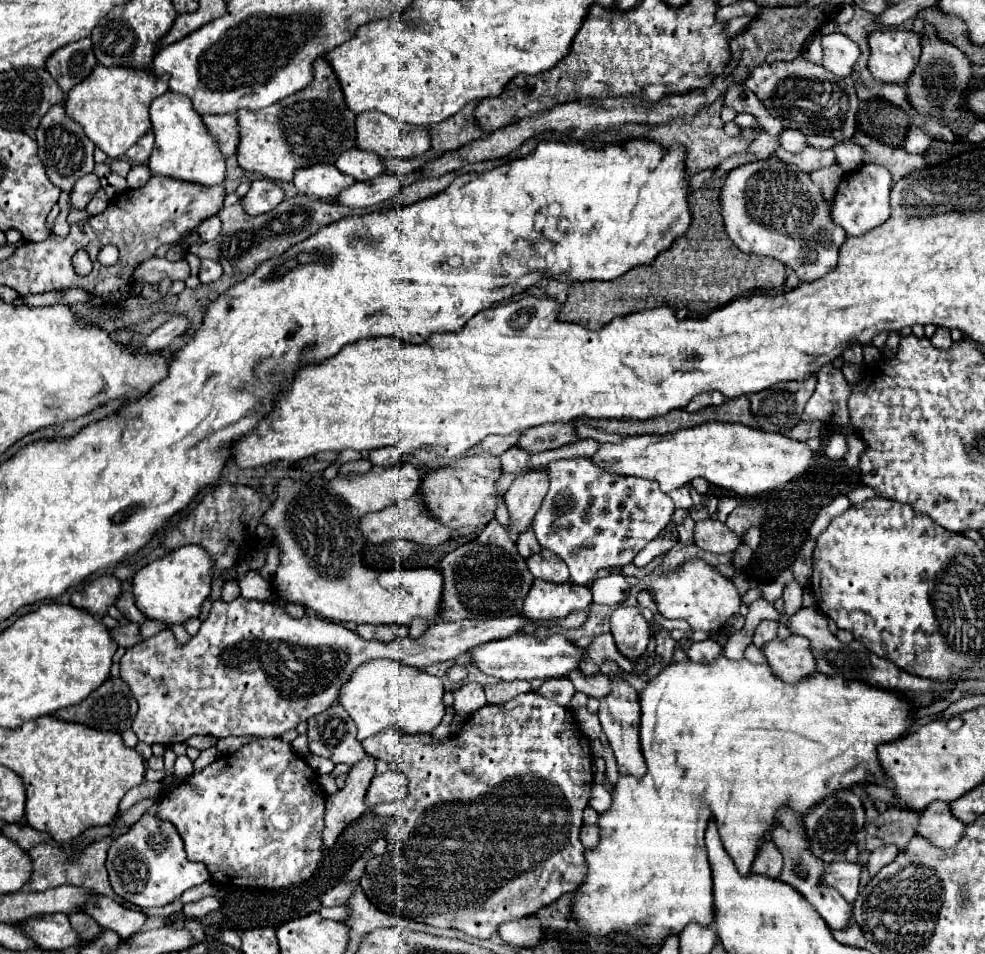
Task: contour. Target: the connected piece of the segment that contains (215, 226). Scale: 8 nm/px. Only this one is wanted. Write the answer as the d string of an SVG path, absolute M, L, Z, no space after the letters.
M211 216L211 218L207 218L207 220L203 220L199 224L197 232L199 232L201 240L205 240L205 242L207 240L215 240L219 236L219 232L221 232L221 220L217 216Z

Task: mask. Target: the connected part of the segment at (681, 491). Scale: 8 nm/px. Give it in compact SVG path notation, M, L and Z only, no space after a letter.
M683 486L683 488L677 488L675 492L669 492L675 508L691 508L693 506L693 500L689 496L689 486Z

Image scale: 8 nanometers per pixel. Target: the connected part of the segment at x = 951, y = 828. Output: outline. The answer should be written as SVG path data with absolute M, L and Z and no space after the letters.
M933 802L929 804L917 826L917 834L925 836L931 844L939 848L955 848L963 838L967 824L963 824L953 812L947 802Z

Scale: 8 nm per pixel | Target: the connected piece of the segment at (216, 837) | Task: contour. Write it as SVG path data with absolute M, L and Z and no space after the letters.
M261 738L183 778L157 800L155 816L177 828L185 842L187 858L203 862L217 886L283 888L303 882L315 872L323 856L321 832L325 794L317 772L303 758L297 758L299 756L293 754L291 744L281 738Z

